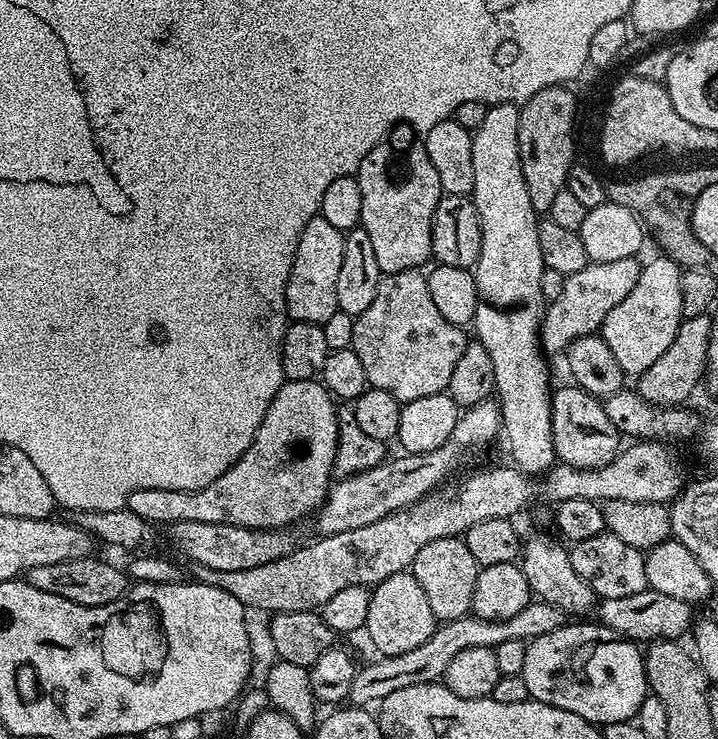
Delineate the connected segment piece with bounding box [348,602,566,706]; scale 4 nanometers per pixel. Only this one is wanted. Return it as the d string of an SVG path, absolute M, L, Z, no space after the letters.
M529 602L525 608L518 610L514 618L505 620L479 620L471 614L457 620L443 621L422 642L422 646L414 646L414 650L406 650L406 654L380 656L357 671L354 682L350 686L348 700L356 706L372 706L385 700L394 690L402 690L402 686L418 686L439 681L444 675L446 666L454 654L462 654L462 650L470 650L470 646L497 648L502 642L511 640L529 641L542 634L550 634L550 630L558 630L566 622L565 614L558 606L550 606L543 602Z

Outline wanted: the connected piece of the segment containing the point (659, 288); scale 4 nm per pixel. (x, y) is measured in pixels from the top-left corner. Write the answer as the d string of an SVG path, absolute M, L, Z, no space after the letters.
M664 254L650 266L641 267L633 290L606 314L606 322L600 327L606 346L617 360L618 366L629 377L637 378L650 368L669 349L678 334L685 315L682 310L681 267Z

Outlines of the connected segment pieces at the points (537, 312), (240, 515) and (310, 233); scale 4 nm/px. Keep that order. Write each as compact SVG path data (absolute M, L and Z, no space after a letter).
M515 104L491 105L482 118L482 126L472 133L474 150L474 186L472 201L478 210L482 226L482 250L474 269L478 286L478 310L474 321L475 339L490 354L494 365L495 399L498 401L502 421L503 439L508 439L512 451L511 463L521 472L533 478L544 473L557 463L552 433L552 394L548 388L548 364L540 343L540 321L544 319L546 301L542 294L542 249L538 247L538 214L530 206L530 194L526 194L526 178L522 178L522 162L518 154L518 126L520 108Z
M319 379L314 380L290 380L287 381L278 390L278 394L274 394L274 398L270 402L270 410L266 410L266 418L262 418L262 422L258 426L258 430L254 434L254 442L250 442L250 446L246 450L246 454L242 454L242 458L238 458L238 462L234 462L234 466L230 466L230 470L226 470L226 474L222 474L222 478L214 478L214 482L210 482L210 486L202 486L202 490L197 492L171 492L170 490L134 490L134 494L130 494L126 507L134 514L138 514L138 518L149 522L157 522L161 520L164 526L167 526L178 520L193 520L194 522L214 522L215 524L233 524L234 526L242 526L243 528L283 528L287 529L288 524L296 524L303 516L311 517L313 513L323 504L328 496L328 490L334 480L332 471L332 463L334 462L334 454L338 446L338 404L331 392L324 387Z
M318 214L314 218L310 218L310 222L306 222L306 226L298 238L296 257L288 275L288 284L284 288L286 290L286 310L293 321L301 320L322 326L326 322L326 318L330 318L330 314L338 311L336 307L338 290L336 287L338 286L338 273L342 267L343 249L344 233L338 230L338 226L330 226L330 222L326 222L326 218L322 218Z

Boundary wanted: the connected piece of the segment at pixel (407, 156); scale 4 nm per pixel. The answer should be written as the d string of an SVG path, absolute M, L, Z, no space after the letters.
M397 124L388 131L384 139L376 143L374 150L370 150L366 158L362 158L360 171L355 177L362 190L362 218L359 227L366 230L371 244L374 245L374 254L378 258L381 273L423 269L423 264L433 259L432 219L442 193L438 170L434 170L434 162L430 162L430 154L426 154L421 133L409 124Z

